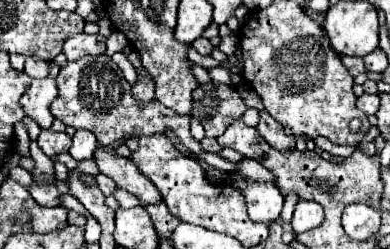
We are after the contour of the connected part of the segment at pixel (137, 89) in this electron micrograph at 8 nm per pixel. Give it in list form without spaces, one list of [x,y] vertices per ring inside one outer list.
[[[138,77],[138,83],[132,87],[132,95],[138,101],[138,105],[144,107],[148,101],[154,99],[154,81],[146,81]]]

